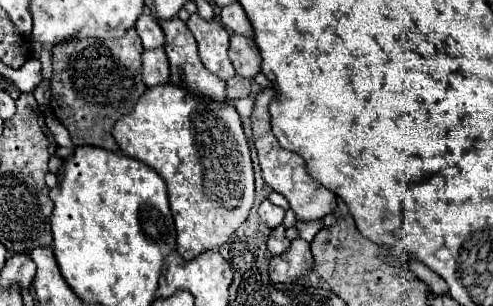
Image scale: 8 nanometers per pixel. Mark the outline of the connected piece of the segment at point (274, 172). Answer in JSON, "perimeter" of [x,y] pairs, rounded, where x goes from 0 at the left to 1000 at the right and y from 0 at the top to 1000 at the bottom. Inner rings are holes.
{"perimeter":[[[552,284],[531,291],[519,310],[515,330],[515,363],[511,363],[511,428],[515,428],[515,480],[527,520],[527,546],[531,546],[531,585],[540,592],[540,605],[548,605],[556,624],[572,631],[584,663],[588,683],[600,696],[600,709],[609,722],[637,722],[637,716],[653,716],[657,703],[673,696],[682,676],[682,637],[673,624],[665,624],[661,611],[653,611],[649,598],[641,598],[617,546],[617,520],[604,513],[592,493],[580,493],[568,480],[564,454],[556,448],[552,422],[548,422],[548,369],[544,369],[544,337],[548,324],[560,310],[560,297]]]}

